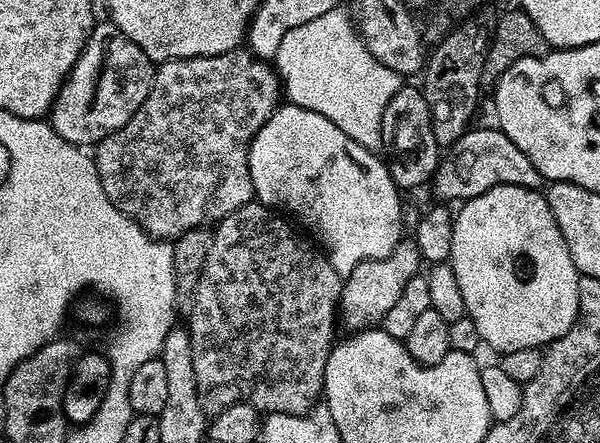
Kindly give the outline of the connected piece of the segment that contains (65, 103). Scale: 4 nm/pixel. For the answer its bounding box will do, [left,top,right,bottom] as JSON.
[51,22,156,147]

